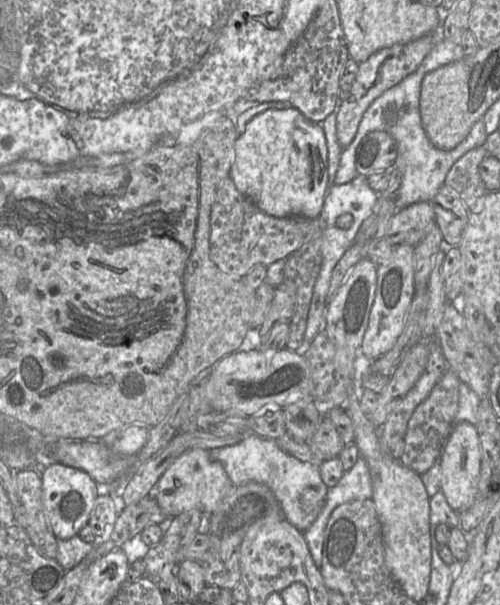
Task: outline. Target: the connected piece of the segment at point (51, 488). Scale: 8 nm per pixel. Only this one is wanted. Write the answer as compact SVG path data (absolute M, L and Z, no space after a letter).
M54 462L39 470L42 480L42 503L46 521L58 540L70 539L88 524L101 487L85 471Z

